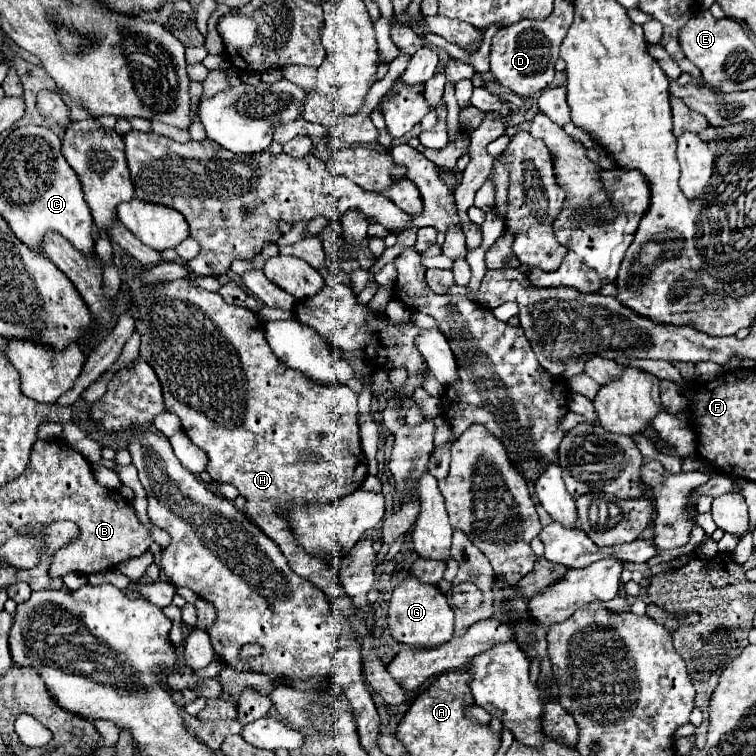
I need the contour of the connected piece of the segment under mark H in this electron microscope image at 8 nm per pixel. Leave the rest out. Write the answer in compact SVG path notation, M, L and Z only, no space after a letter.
M122 256L122 266L126 270L126 284L130 286L126 306L130 308L142 338L140 356L154 368L162 384L166 410L182 420L188 438L208 454L210 462L206 472L210 478L238 488L246 498L246 514L280 546L290 568L298 576L322 590L340 584L340 564L332 564L338 558L338 552L330 552L330 556L322 558L300 548L284 514L292 506L330 504L352 494L364 482L368 460L358 438L358 394L346 384L314 384L314 380L306 380L302 372L286 368L270 350L264 336L264 324L260 324L252 310L230 306L218 292L208 292L188 278L182 282L146 284L144 288L132 260Z

